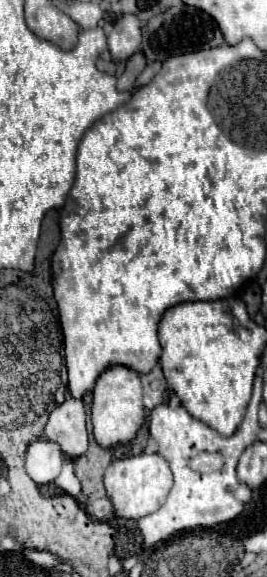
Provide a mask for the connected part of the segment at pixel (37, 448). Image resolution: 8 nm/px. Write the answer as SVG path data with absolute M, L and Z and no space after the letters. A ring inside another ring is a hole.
M40 437L28 445L26 471L38 485L44 485L58 477L64 459L66 457L58 443L50 441L48 437Z

